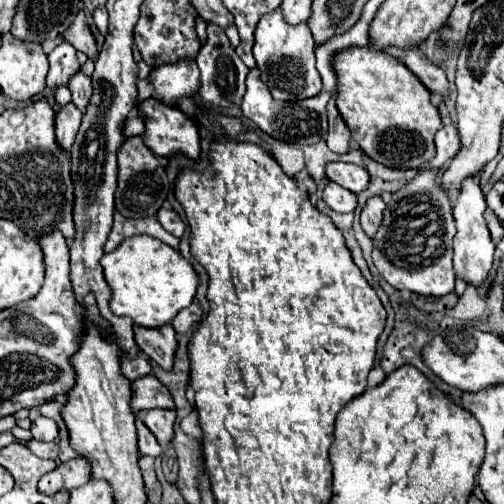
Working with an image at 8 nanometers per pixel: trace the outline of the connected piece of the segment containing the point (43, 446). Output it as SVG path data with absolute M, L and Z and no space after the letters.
M31 439L31 441L27 441L27 447L29 447L31 453L35 453L41 459L55 459L57 453L59 453L57 443L41 443L41 441Z

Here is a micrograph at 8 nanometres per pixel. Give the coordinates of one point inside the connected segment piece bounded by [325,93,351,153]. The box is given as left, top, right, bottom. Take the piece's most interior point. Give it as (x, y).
(338, 138)

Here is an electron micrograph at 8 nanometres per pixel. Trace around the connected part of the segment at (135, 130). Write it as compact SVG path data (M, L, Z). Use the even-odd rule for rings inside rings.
M135 109L127 119L125 135L133 137L133 135L143 135L143 133L145 133L145 119L143 119L143 113L139 113L139 109Z

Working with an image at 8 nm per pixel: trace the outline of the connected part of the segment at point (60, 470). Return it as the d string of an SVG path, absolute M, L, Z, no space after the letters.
M77 457L77 459L71 459L67 463L57 465L55 471L41 477L39 491L43 495L51 497L63 489L71 491L75 487L81 487L83 483L89 483L89 479L91 479L91 467L89 467L87 459Z

